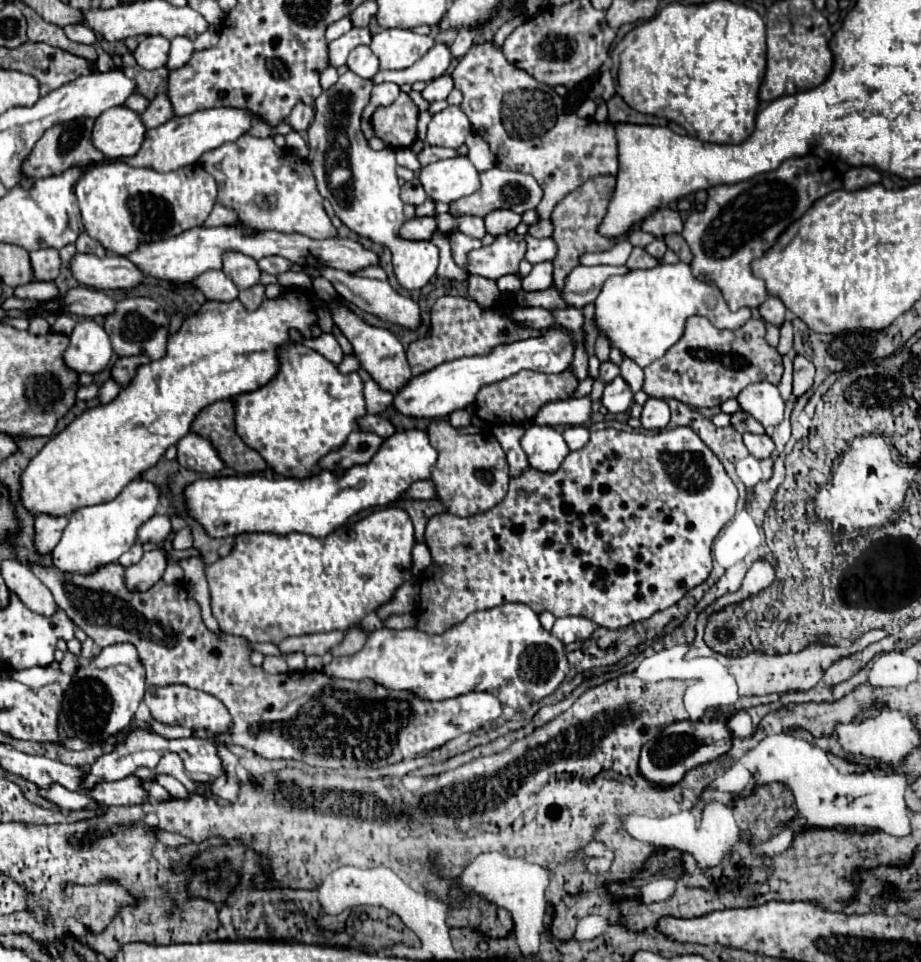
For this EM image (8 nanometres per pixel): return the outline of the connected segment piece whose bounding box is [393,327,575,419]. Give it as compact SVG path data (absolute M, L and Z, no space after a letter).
M551 327L539 339L525 339L525 341L515 341L511 345L501 345L495 347L495 351L491 351L489 355L455 359L449 363L441 363L439 367L433 367L431 371L425 371L417 377L411 377L411 381L395 393L393 407L395 411L407 417L427 417L427 419L447 417L457 409L469 407L475 401L475 393L479 387L501 381L509 375L515 375L521 369L531 369L541 373L565 371L571 365L573 349L575 349L573 335L565 329Z

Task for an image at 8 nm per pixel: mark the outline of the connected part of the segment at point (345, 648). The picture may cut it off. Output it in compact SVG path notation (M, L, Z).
M351 629L347 633L347 639L343 639L343 643L339 643L335 649L331 649L331 653L335 657L339 657L339 655L353 655L353 653L363 649L367 639L369 639L369 633L365 629Z

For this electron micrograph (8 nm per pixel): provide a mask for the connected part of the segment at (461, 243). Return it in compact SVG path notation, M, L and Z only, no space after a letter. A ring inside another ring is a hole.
M451 233L449 235L449 241L451 241L451 249L453 249L453 259L455 259L455 263L459 267L465 267L467 251L473 251L473 249L479 249L481 247L481 241L479 239L467 237L463 233Z

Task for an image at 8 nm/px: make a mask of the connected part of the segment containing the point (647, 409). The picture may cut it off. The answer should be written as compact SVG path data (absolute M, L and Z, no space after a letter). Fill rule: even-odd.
M651 397L647 399L647 403L643 405L643 413L641 413L641 425L645 429L653 429L653 431L661 431L669 425L669 405L665 399L657 399Z

